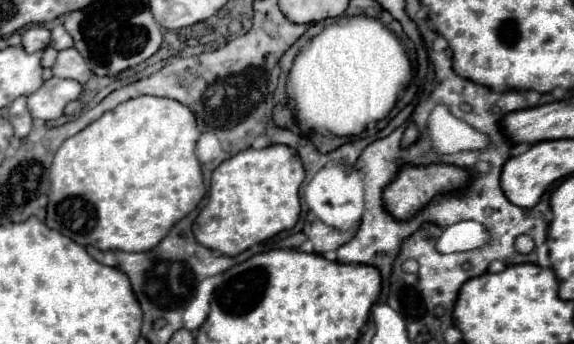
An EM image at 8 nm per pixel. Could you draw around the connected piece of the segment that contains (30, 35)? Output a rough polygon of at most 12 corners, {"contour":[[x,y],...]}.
{"contour":[[43,25],[23,33],[27,53],[43,51],[49,45],[49,31]]}

